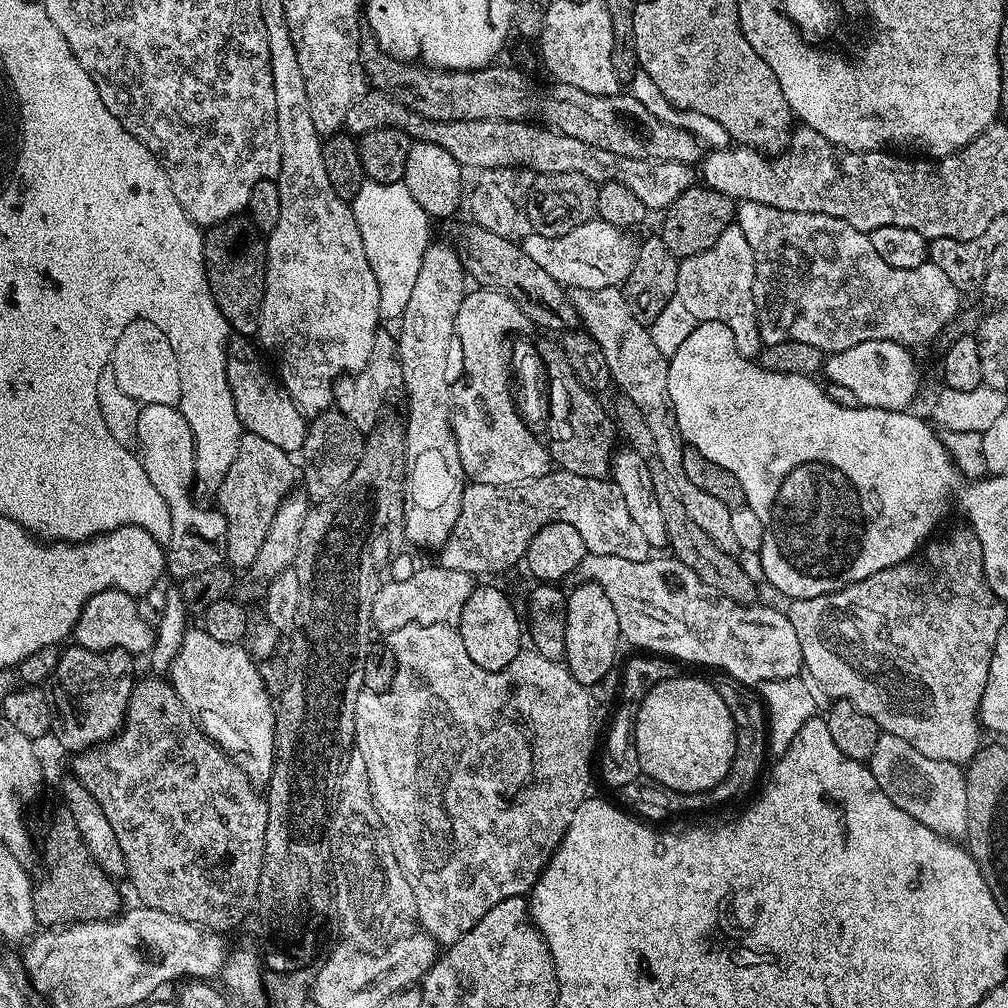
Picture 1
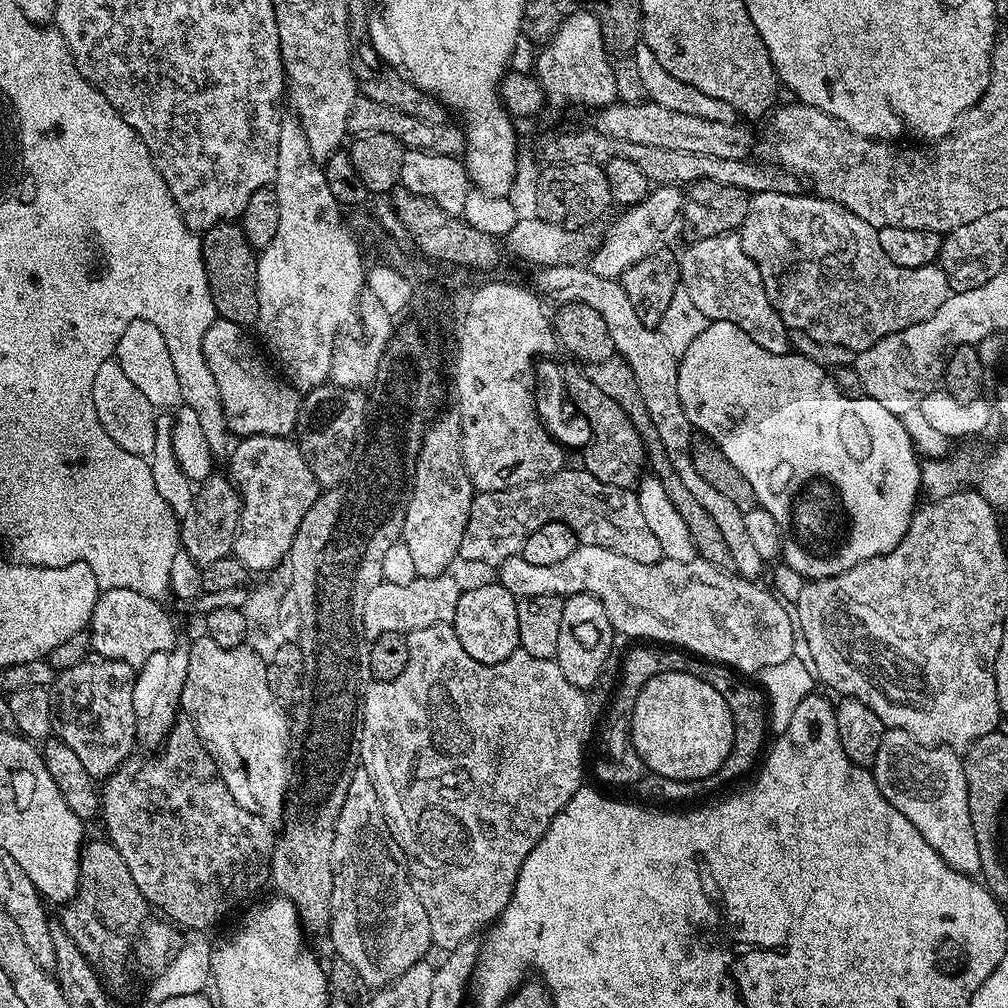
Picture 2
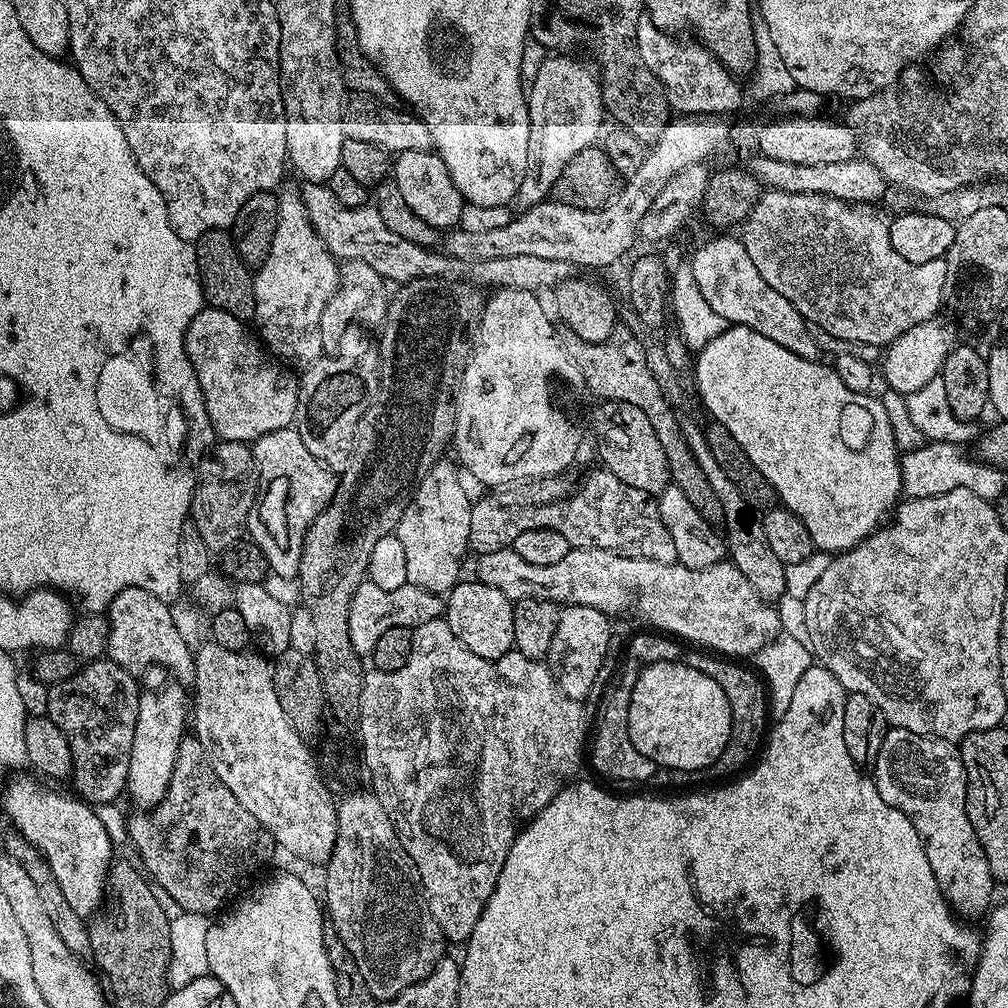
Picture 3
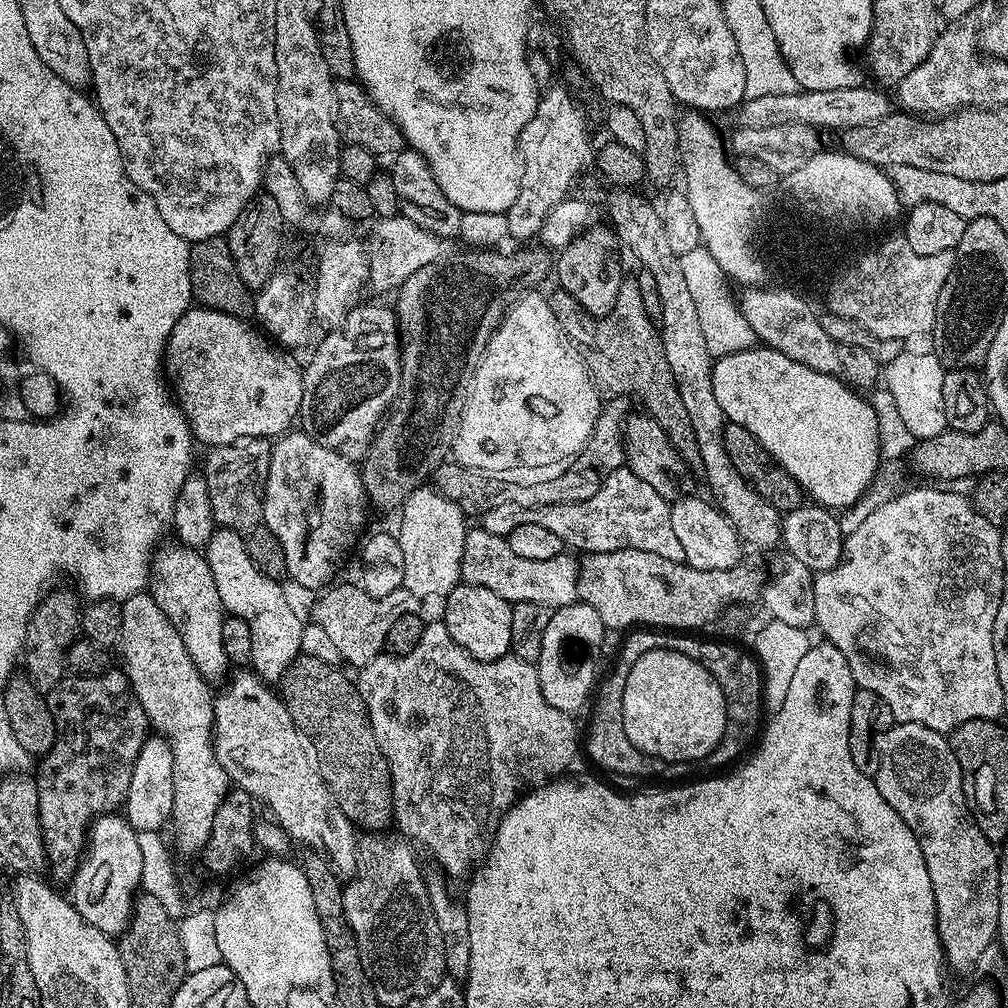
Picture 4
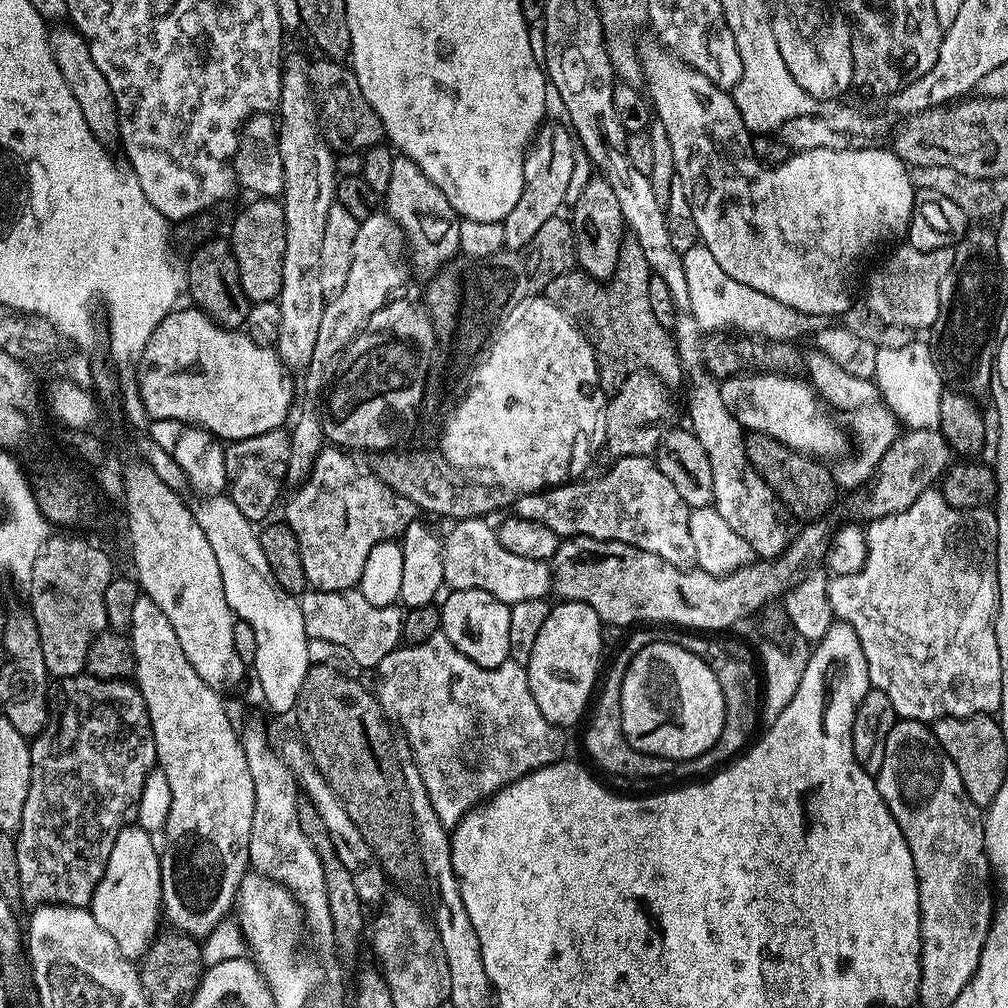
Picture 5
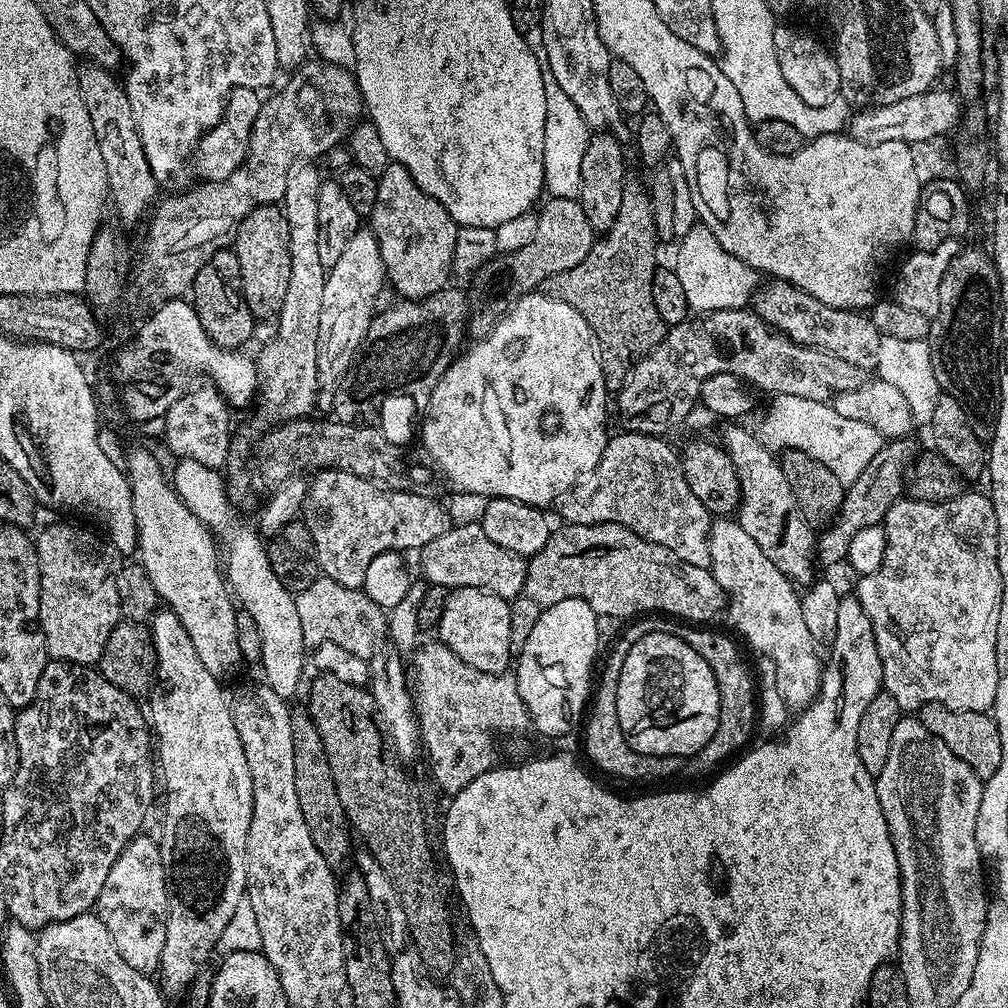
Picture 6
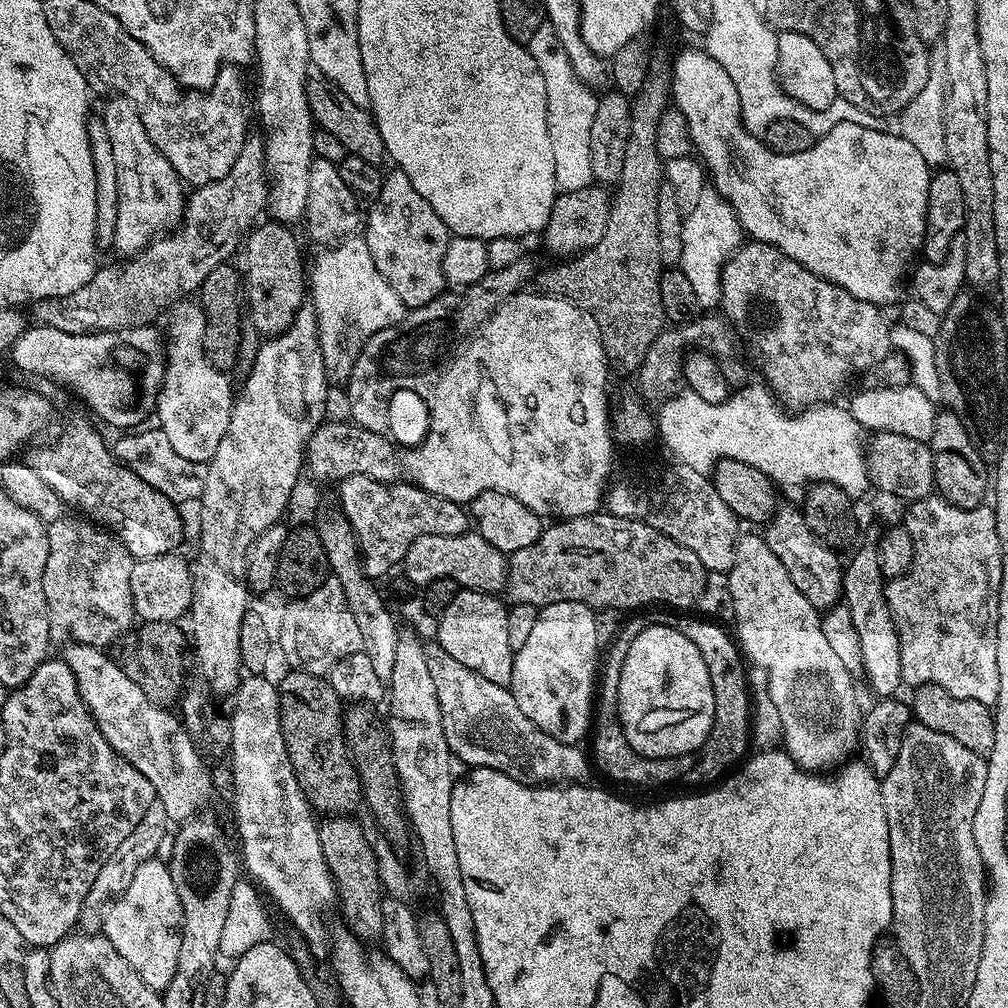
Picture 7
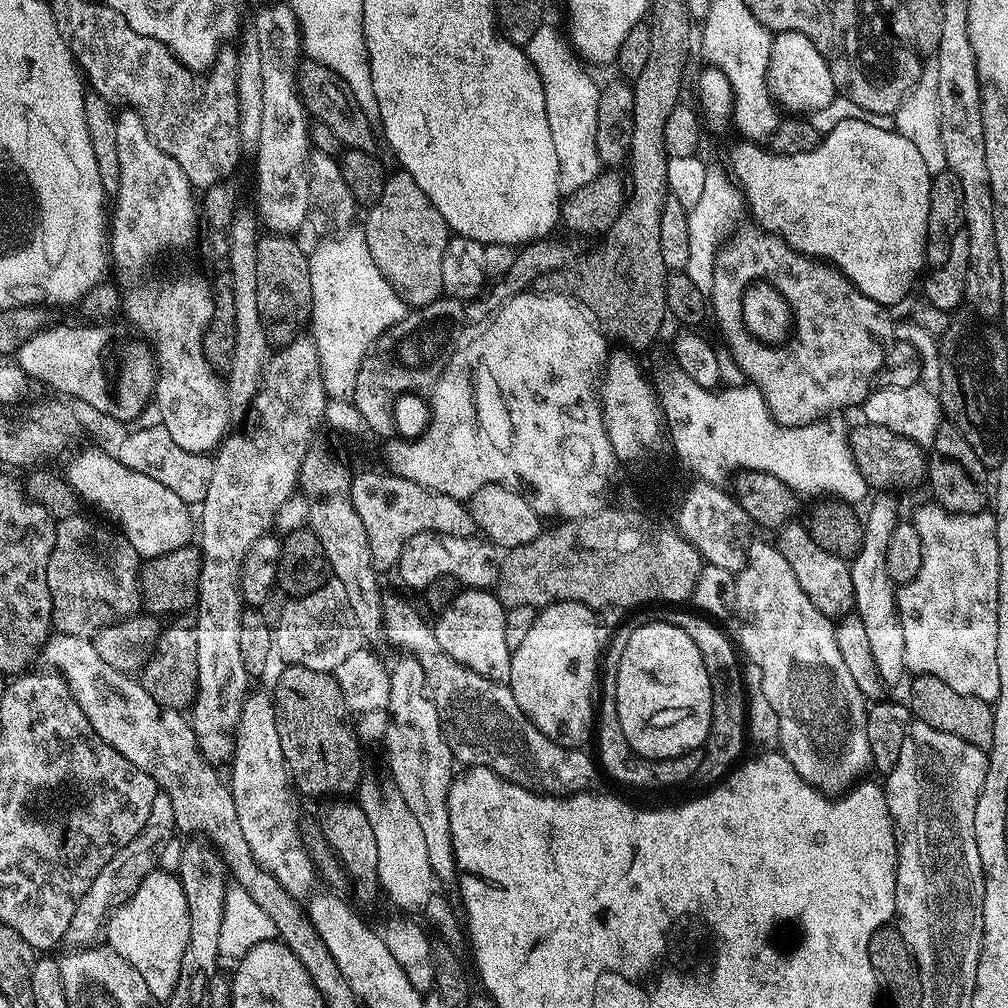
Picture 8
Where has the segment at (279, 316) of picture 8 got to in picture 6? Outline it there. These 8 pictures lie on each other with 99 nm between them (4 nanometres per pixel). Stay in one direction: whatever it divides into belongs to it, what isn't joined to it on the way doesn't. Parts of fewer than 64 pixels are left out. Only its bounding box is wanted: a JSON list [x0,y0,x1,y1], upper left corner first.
[234,204,290,317]

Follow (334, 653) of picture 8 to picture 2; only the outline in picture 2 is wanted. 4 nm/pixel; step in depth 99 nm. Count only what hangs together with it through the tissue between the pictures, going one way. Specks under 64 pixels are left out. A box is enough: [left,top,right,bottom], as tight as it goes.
[362,574,462,641]

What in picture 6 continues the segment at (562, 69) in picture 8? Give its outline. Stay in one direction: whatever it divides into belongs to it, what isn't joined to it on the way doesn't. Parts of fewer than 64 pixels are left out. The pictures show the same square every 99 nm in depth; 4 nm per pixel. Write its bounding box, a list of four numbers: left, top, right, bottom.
[544,75,590,199]

